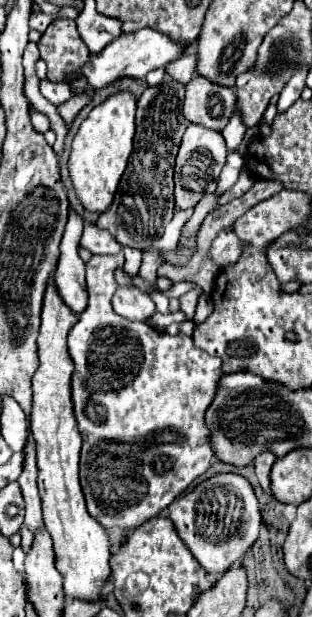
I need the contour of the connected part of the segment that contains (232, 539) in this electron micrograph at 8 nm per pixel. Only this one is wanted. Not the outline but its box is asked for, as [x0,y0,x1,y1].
[169,473,263,573]

